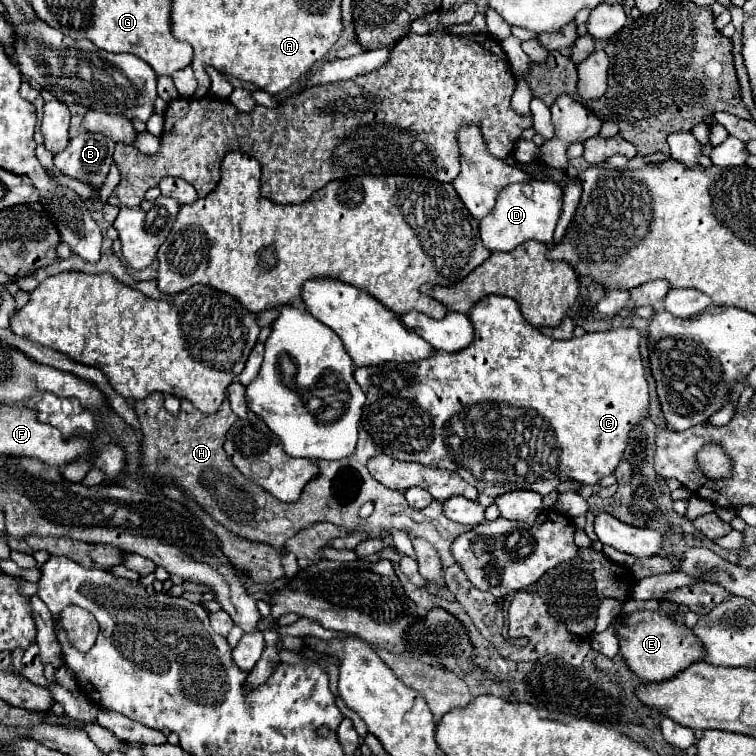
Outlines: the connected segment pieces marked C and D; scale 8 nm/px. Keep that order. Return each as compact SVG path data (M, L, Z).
M489 294L487 298L479 300L475 304L475 308L471 308L469 318L475 328L475 340L469 348L465 348L461 352L449 354L449 352L437 350L431 358L411 362L411 364L383 364L383 366L367 366L367 368L355 370L355 380L367 396L367 402L363 406L361 426L369 432L369 436L375 440L375 444L379 444L379 450L401 462L417 462L417 464L423 464L429 468L453 470L459 476L463 476L469 484L473 484L479 492L485 492L491 498L497 498L497 496L501 496L505 492L513 492L513 490L533 490L533 492L545 496L551 492L551 488L557 486L559 476L569 476L569 478L577 480L579 484L595 486L595 484L599 484L599 480L603 476L613 474L619 460L623 460L631 430L635 430L635 426L641 424L649 414L649 386L647 386L643 362L639 356L639 342L641 342L639 330L617 328L617 330L607 330L607 332L585 334L581 338L571 338L571 340L553 340L553 338L541 334L539 328L531 326L523 318L521 308L515 300L511 300L507 296L497 296L497 294Z
M531 180L523 184L511 184L499 194L495 210L479 222L481 240L491 252L495 250L511 252L527 240L539 240L543 244L551 244L553 230L561 216L561 208L563 208L563 190L555 182Z

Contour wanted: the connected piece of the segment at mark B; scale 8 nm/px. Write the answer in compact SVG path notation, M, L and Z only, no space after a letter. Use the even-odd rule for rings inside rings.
M79 134L69 140L69 146L55 154L55 168L75 180L81 180L91 188L91 204L97 212L103 210L101 188L113 164L115 142L103 134Z

